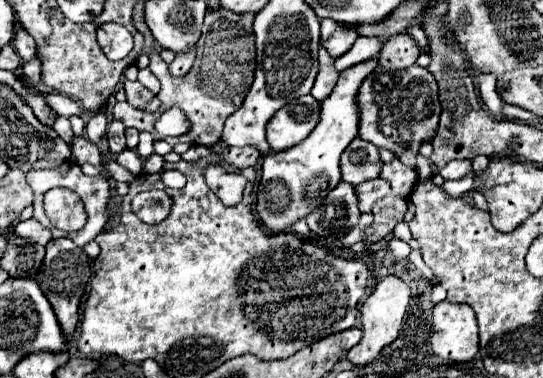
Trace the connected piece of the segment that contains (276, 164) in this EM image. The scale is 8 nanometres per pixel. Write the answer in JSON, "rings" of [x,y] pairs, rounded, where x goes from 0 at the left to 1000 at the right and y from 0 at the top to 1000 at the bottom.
{"rings":[[[683,153],[672,159],[669,169],[632,185],[613,243],[591,270],[587,328],[576,339],[576,349],[547,386],[536,386],[521,402],[495,402],[484,418],[484,466],[473,503],[473,561],[495,608],[517,614],[532,603],[540,587],[562,577],[624,487],[628,476],[624,413],[632,407],[639,381],[657,365],[661,349],[657,243],[665,217],[691,180],[694,153]]]}

